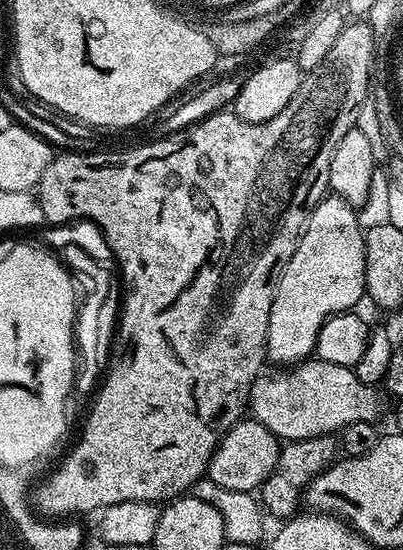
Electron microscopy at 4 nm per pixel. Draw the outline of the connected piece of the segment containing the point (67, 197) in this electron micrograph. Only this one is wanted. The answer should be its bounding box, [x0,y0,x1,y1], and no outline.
[36,19,376,513]

